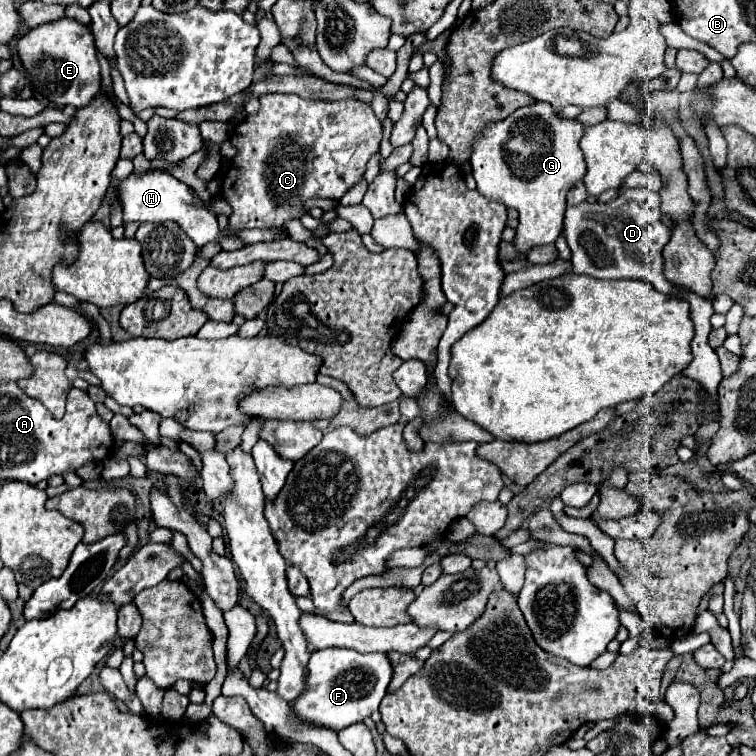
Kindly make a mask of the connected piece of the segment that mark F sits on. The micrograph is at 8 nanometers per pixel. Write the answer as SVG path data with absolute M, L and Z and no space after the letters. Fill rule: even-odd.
M349 648L315 650L307 668L307 692L293 702L293 710L305 722L323 724L335 732L371 716L387 694L387 686L393 676L387 654L361 654Z

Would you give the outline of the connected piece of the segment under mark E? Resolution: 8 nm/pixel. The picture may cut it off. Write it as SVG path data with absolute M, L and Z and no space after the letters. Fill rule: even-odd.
M63 18L63 22L51 22L47 26L37 26L29 30L17 42L17 54L31 76L31 82L43 98L47 98L57 108L67 104L75 108L87 106L101 90L101 68L95 52L95 42L91 30L73 18Z

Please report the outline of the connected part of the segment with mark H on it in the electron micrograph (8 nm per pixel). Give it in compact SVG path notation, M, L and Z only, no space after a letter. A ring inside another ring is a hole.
M155 170L143 176L129 174L125 180L119 182L119 200L123 206L123 220L125 222L167 222L173 220L185 230L185 234L193 240L197 250L201 250L207 242L213 242L221 236L221 230L217 226L215 214L197 204L195 196L189 192L189 188L175 180L171 174Z

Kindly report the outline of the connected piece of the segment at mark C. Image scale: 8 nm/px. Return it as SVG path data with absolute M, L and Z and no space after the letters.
M267 94L259 98L259 102L261 110L237 124L231 136L231 144L237 148L237 156L221 184L223 198L233 208L229 218L229 232L283 226L291 218L305 214L301 202L307 198L341 200L351 186L361 182L367 170L367 162L373 154L379 152L383 138L381 122L373 114L371 106L353 98L325 102L307 100L295 94Z

